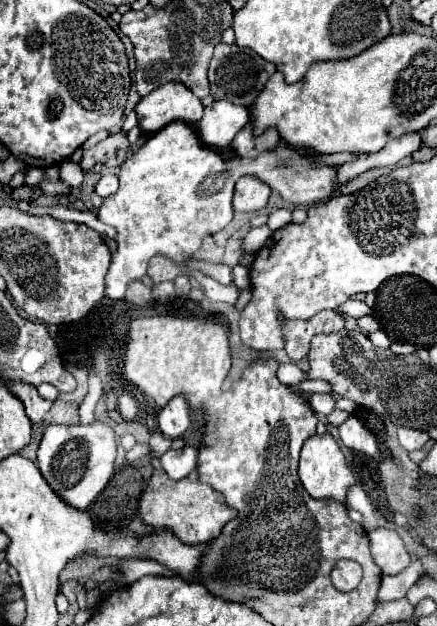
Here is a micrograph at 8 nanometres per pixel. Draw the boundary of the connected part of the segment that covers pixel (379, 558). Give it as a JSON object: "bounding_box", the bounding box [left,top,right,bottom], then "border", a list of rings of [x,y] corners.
{"bounding_box":[368,527,410,575],"border":[[[378,527],[368,533],[368,539],[372,559],[382,569],[382,575],[396,575],[410,565],[410,555],[394,529]]]}

